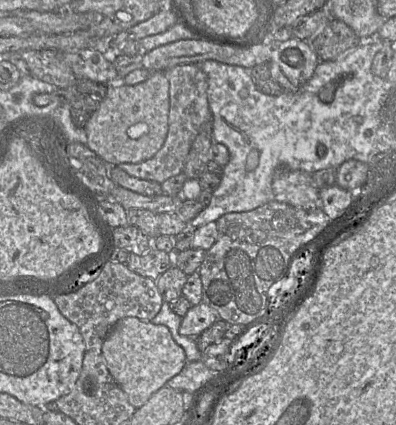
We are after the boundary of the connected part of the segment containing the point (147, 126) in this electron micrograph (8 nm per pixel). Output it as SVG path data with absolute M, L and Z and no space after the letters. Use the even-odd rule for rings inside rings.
M150 71L149 78L136 85L109 85L105 98L84 126L87 147L109 167L140 163L152 158L163 146L168 133L169 81L164 71Z

